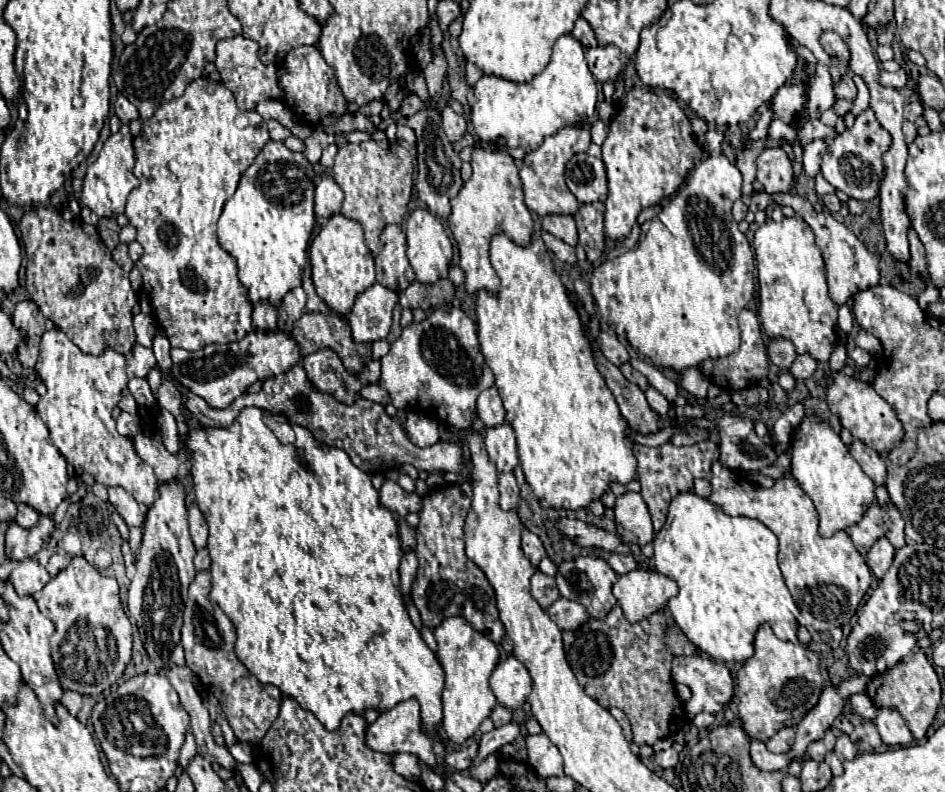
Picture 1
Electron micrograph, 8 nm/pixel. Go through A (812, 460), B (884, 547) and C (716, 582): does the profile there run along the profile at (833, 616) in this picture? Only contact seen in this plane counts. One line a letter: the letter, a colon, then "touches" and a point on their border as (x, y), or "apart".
A: touches (815, 509)
B: touches (869, 567)
C: touches (777, 554)

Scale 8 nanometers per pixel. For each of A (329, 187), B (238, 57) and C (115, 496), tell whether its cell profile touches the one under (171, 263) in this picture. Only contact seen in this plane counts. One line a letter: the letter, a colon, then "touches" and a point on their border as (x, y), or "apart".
A: apart
B: touches (234, 97)
C: apart

